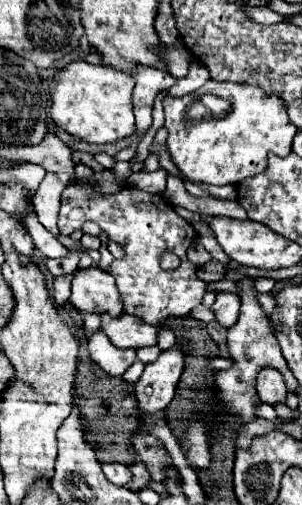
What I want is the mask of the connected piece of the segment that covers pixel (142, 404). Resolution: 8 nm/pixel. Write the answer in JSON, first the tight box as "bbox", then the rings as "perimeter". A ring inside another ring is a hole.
{"bbox":[135,345,185,415],"perimeter":[[[175,345],[173,349],[163,351],[155,363],[145,367],[141,379],[135,383],[135,397],[143,415],[163,411],[171,403],[183,371],[183,363],[185,353],[179,345]]]}

